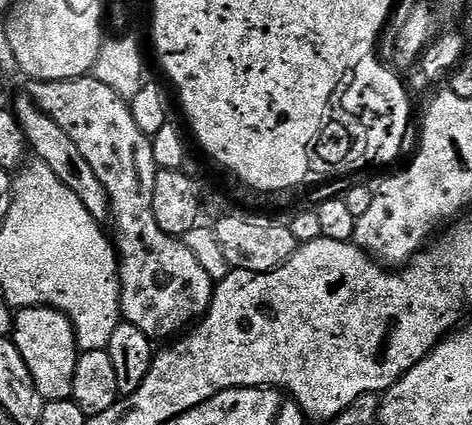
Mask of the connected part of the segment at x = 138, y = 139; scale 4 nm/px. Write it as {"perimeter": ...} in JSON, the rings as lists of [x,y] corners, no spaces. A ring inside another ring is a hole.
{"perimeter":[[[95,74],[58,82],[37,80],[31,87],[30,95],[33,102],[54,122],[58,122],[62,130],[66,130],[70,142],[74,142],[74,146],[78,146],[78,151],[82,153],[82,158],[90,162],[90,170],[98,174],[98,182],[102,182],[110,198],[112,207],[110,224],[116,227],[114,247],[120,273],[120,314],[123,323],[138,326],[138,330],[142,330],[142,334],[150,338],[172,335],[175,337],[183,333],[193,321],[208,311],[214,281],[210,274],[206,274],[202,262],[198,262],[198,258],[194,258],[192,251],[185,246],[183,239],[166,234],[154,218],[152,199],[154,178],[158,169],[154,162],[152,137],[138,130],[138,122],[134,122],[129,101],[122,99],[114,90],[110,90],[110,86],[106,86],[106,82],[102,82]]]}

